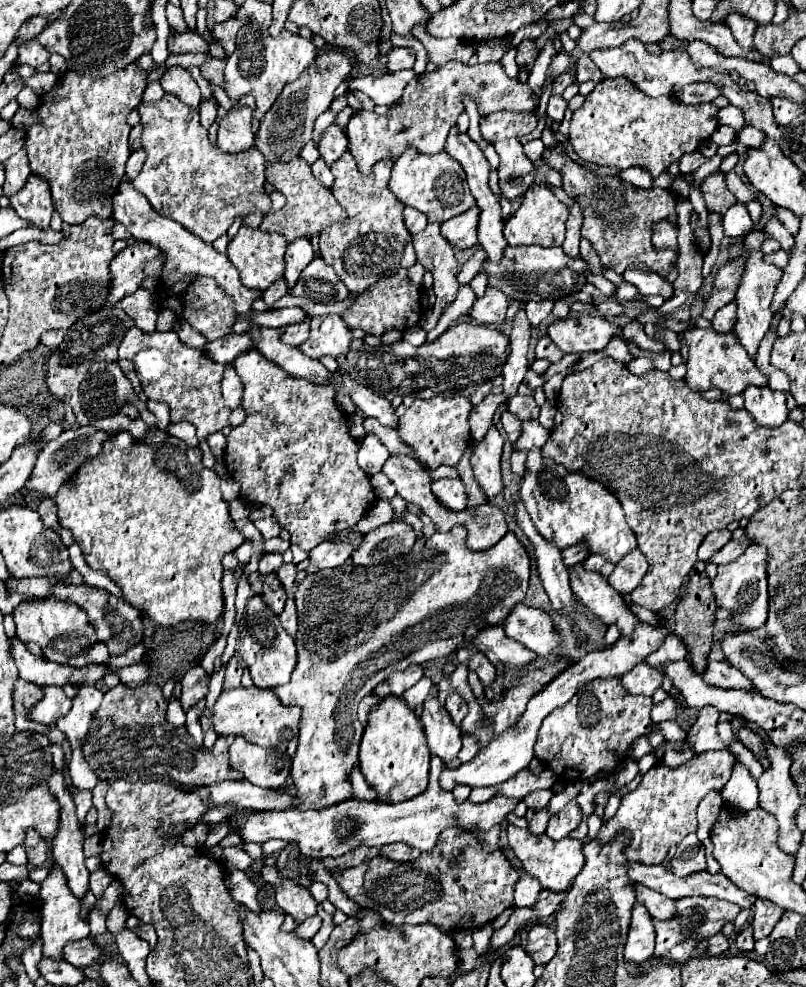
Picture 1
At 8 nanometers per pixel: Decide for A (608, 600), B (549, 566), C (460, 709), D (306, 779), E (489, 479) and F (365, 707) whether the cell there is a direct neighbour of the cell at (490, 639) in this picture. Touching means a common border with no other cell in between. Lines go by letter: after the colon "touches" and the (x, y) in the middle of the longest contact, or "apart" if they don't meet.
A: apart
B: apart
C: apart
D: touches (483, 629)
E: apart
F: apart

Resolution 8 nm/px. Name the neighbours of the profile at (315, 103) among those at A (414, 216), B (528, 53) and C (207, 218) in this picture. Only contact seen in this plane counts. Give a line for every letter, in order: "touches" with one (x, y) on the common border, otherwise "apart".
A: apart
B: apart
C: touches (259, 152)

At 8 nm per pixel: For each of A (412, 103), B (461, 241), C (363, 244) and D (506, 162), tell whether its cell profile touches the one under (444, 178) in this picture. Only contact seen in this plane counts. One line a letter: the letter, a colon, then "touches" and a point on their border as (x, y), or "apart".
A: touches (418, 151)
B: touches (457, 214)
C: touches (391, 189)
D: apart

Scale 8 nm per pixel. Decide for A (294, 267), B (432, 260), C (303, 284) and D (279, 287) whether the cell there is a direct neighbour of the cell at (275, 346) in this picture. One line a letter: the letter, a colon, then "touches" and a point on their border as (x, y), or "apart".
A: apart
B: apart
C: apart
D: apart

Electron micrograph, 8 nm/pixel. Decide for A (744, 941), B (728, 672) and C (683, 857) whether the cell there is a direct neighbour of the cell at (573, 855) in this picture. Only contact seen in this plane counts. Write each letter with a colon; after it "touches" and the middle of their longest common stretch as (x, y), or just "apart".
A: apart
B: apart
C: apart

